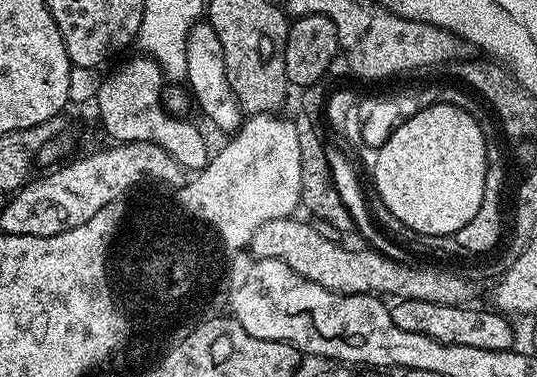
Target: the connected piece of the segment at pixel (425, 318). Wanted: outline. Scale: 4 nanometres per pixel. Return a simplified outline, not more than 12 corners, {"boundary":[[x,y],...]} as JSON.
{"boundary":[[402,298],[392,319],[442,344],[510,350],[516,330],[495,309]]}

